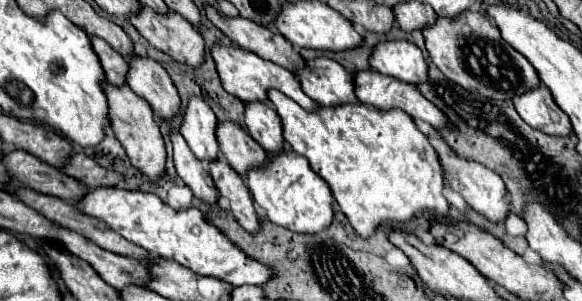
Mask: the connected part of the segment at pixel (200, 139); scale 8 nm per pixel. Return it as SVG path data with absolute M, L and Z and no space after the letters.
M189 98L183 114L181 134L187 140L191 152L205 164L219 160L219 142L215 138L217 118L213 110L201 98Z

